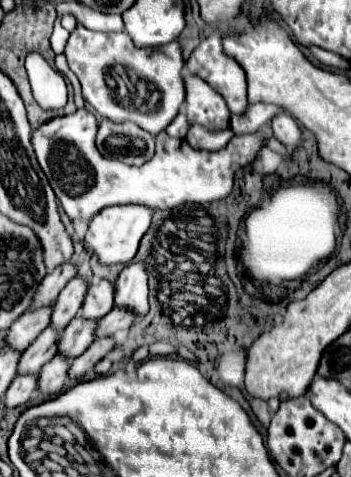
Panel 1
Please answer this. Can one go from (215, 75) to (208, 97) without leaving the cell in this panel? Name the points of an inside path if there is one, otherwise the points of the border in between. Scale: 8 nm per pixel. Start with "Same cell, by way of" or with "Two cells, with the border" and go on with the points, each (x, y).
Two cells, with the border (185, 74), (200, 76), (203, 80), (206, 80), (223, 96), (232, 115)

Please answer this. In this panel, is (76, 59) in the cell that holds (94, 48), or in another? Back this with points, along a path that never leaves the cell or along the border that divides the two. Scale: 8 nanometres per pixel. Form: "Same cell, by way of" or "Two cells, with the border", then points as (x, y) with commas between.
Same cell, by way of (85, 51)

